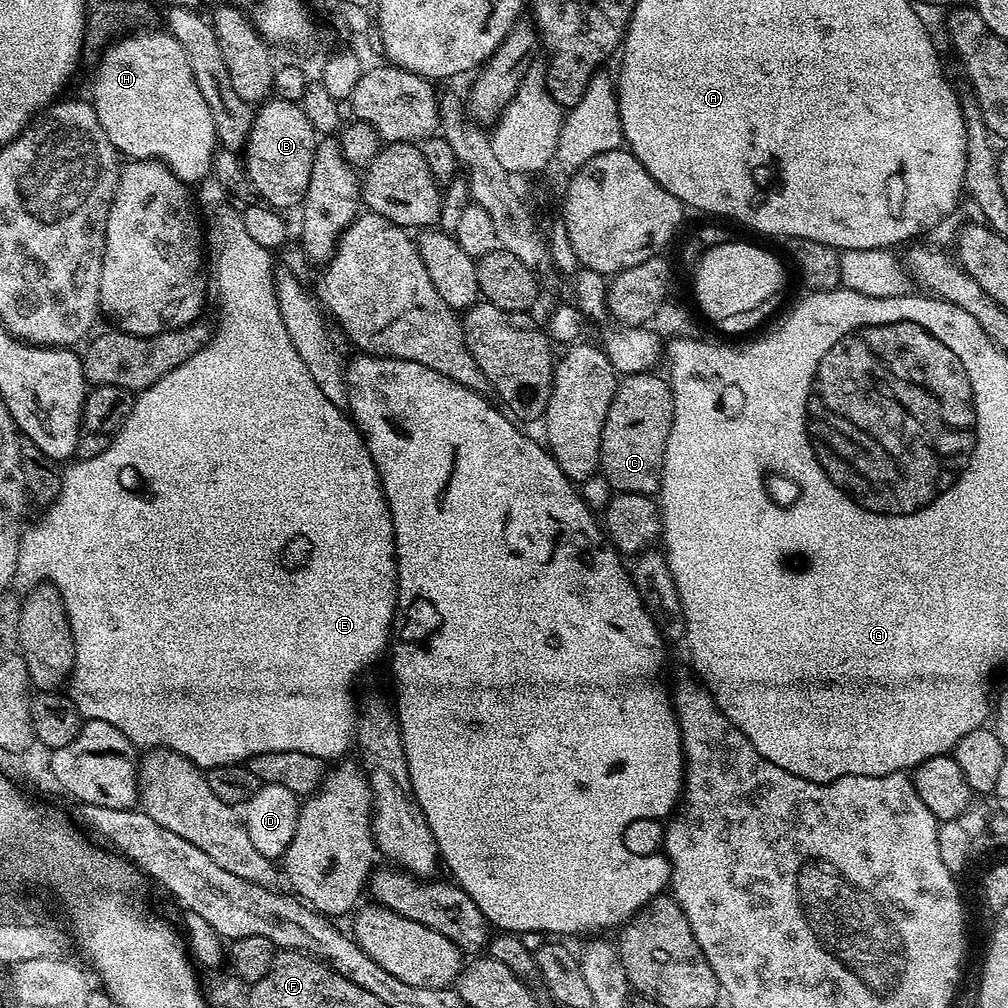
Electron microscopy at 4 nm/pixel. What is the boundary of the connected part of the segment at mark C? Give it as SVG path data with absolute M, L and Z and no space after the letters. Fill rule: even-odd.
M655 371L620 376L610 410L602 426L599 471L613 493L629 492L652 496L659 493L666 454L666 438L674 422L673 385Z

